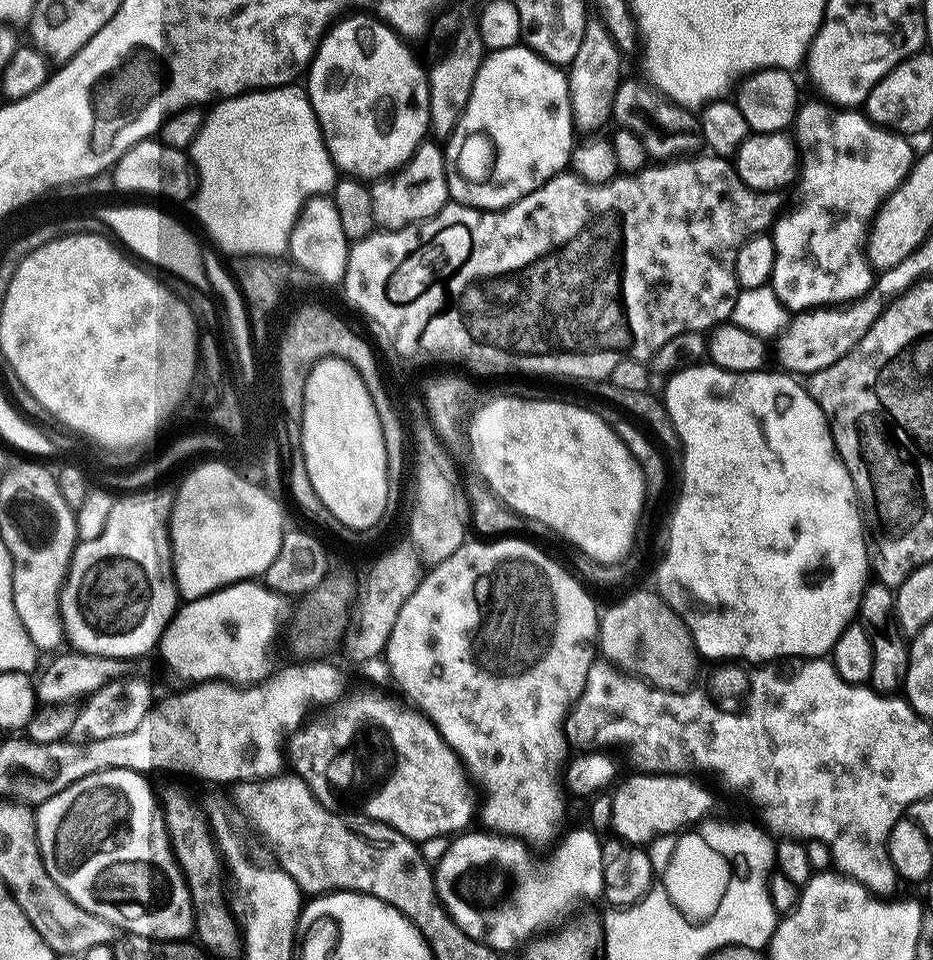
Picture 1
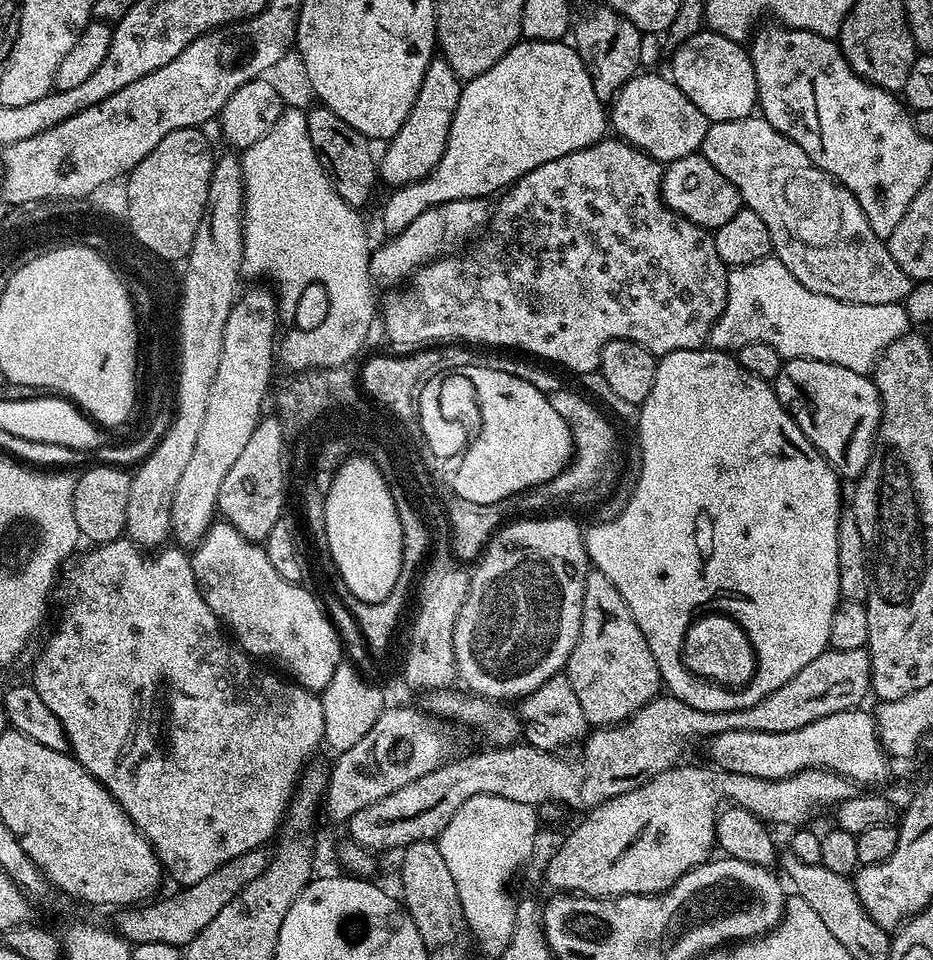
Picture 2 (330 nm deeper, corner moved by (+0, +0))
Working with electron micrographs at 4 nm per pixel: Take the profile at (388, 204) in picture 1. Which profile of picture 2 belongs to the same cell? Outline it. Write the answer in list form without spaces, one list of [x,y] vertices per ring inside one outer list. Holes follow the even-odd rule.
[[[433,58],[422,74],[422,86],[418,86],[418,98],[406,114],[406,122],[394,134],[391,140],[383,145],[384,153],[378,156],[378,176],[388,183],[389,189],[401,188],[418,182],[438,166],[450,138],[450,122],[454,122],[454,110],[458,110],[458,98],[462,82],[450,70],[450,62],[443,58]]]

